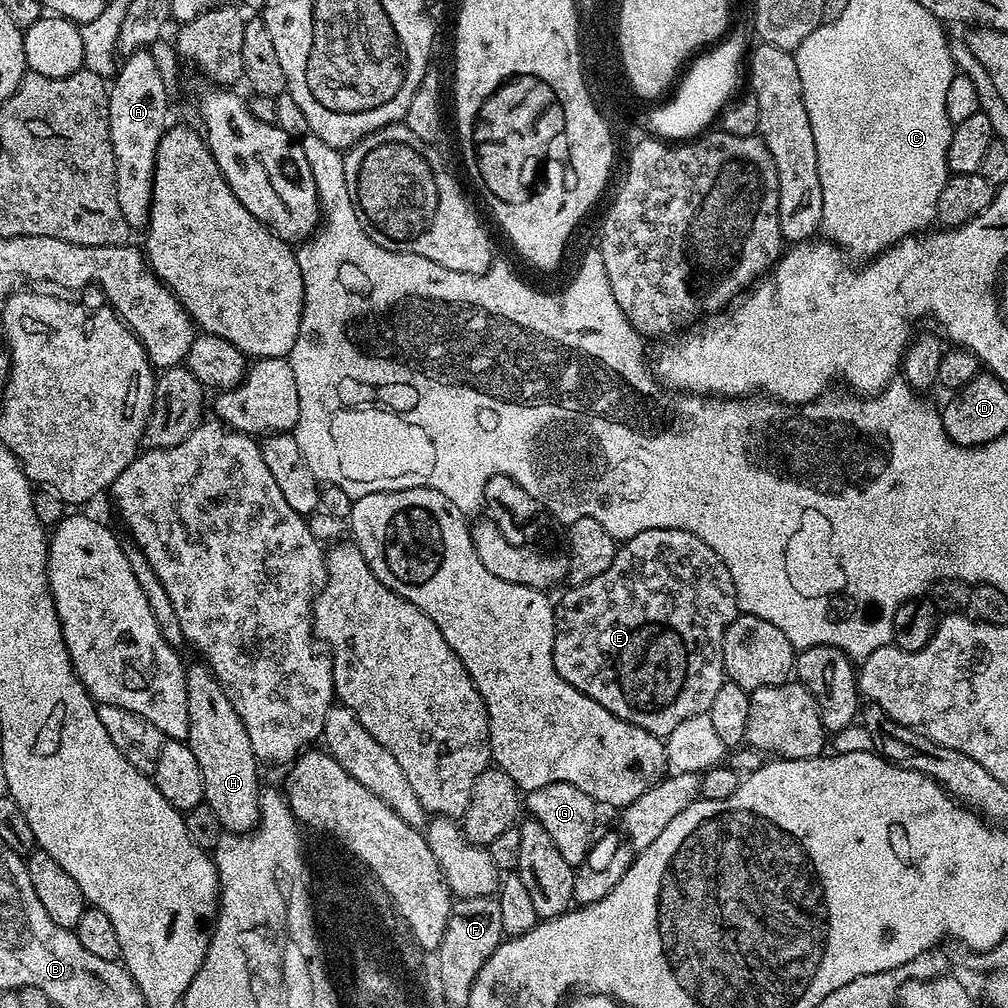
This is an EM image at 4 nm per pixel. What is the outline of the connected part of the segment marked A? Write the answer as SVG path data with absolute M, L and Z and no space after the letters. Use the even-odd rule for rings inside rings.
M151 51L130 52L123 60L108 89L110 138L116 159L118 206L126 217L129 229L136 230L147 225L148 215L152 209L152 179L156 169L158 146L170 124L170 97L162 84L158 63L154 62Z

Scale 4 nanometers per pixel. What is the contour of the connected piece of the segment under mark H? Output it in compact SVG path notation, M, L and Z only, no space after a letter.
M189 663L184 674L188 695L186 743L202 769L204 801L217 815L221 829L229 835L244 835L260 819L260 766L238 710L234 710L208 665L195 663Z

